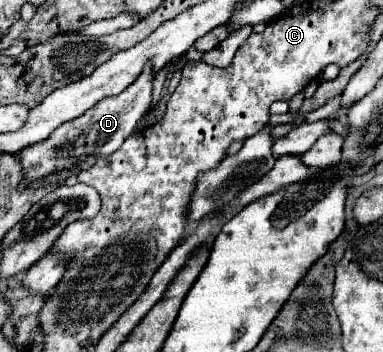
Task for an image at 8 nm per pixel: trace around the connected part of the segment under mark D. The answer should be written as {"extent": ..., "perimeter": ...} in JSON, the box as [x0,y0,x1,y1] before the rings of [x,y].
{"extent":[19,61,155,179],"perimeter":[[[147,61],[147,65],[143,67],[143,73],[117,97],[107,97],[103,101],[99,101],[95,107],[91,107],[87,113],[83,113],[81,117],[63,123],[59,129],[55,129],[55,133],[39,143],[39,145],[31,145],[31,149],[23,149],[23,153],[19,153],[21,165],[23,165],[23,177],[25,179],[43,179],[53,171],[83,171],[89,169],[99,153],[111,155],[115,153],[121,143],[133,133],[137,121],[151,109],[153,103],[153,79],[155,73],[151,69],[151,61]]]}

